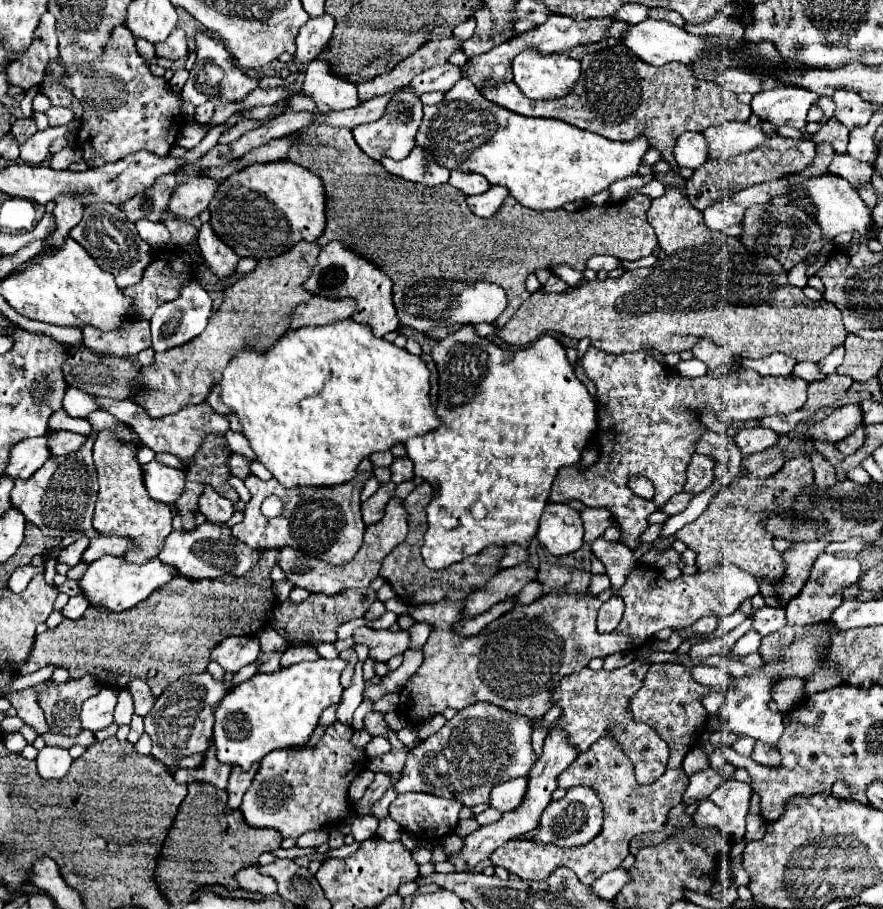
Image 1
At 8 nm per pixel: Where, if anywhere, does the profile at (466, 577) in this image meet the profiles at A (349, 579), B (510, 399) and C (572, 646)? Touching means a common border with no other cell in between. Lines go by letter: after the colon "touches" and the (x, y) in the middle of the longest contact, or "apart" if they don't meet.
A: touches (401, 541)
B: touches (426, 532)
C: touches (438, 600)

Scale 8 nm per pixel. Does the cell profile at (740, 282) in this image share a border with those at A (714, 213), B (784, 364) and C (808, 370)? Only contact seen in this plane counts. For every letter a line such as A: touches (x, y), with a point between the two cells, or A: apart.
A: touches (707, 225)
B: touches (769, 355)
C: touches (807, 360)

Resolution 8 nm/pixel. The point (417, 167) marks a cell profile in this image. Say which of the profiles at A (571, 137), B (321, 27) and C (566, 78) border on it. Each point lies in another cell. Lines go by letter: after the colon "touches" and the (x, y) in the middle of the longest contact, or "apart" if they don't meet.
A: touches (435, 156)
B: apart
C: apart

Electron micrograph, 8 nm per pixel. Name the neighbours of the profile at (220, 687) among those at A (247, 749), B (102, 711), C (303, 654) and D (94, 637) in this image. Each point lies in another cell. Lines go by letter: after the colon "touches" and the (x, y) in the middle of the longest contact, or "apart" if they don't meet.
A: touches (215, 711)
B: apart
C: apart
D: touches (180, 677)

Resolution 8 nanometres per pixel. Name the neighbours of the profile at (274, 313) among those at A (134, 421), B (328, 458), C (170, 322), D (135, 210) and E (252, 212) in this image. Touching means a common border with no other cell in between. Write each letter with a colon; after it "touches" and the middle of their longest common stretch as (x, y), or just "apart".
A: touches (163, 415)
B: touches (249, 344)
C: touches (190, 340)
D: apart
E: touches (288, 250)

